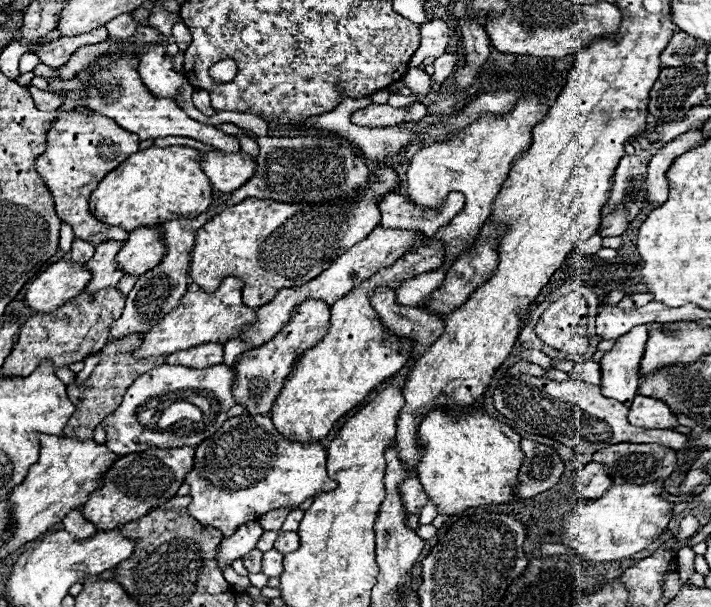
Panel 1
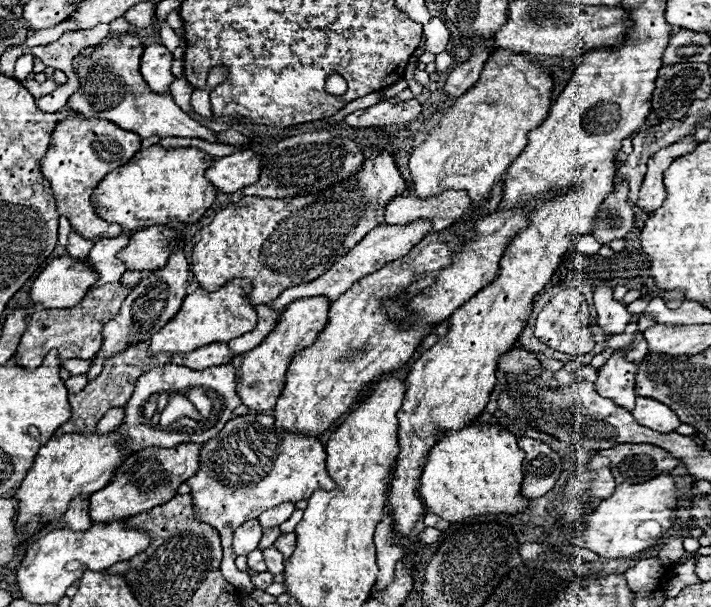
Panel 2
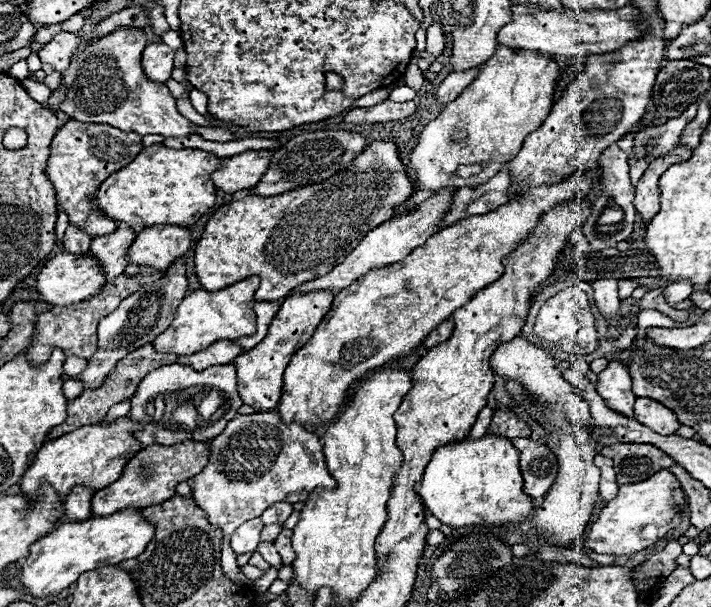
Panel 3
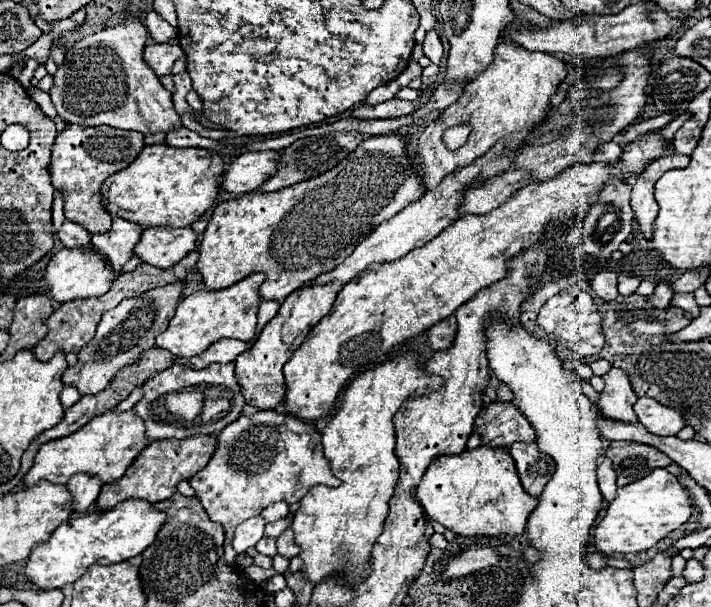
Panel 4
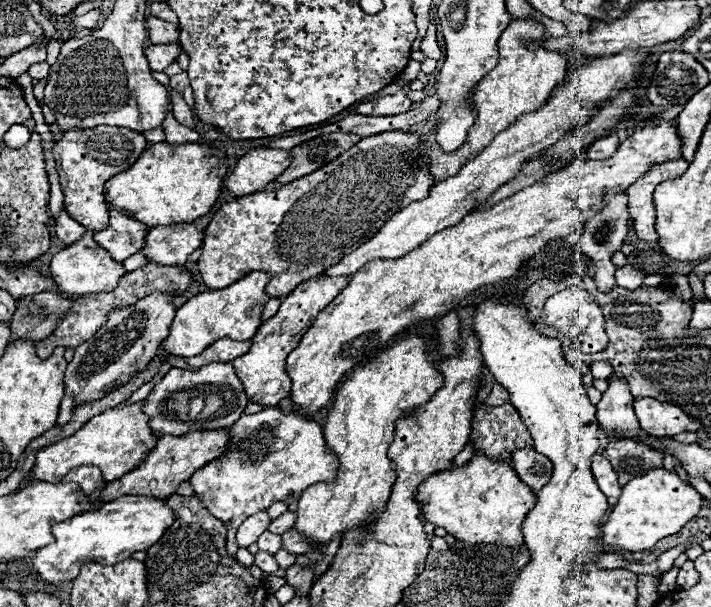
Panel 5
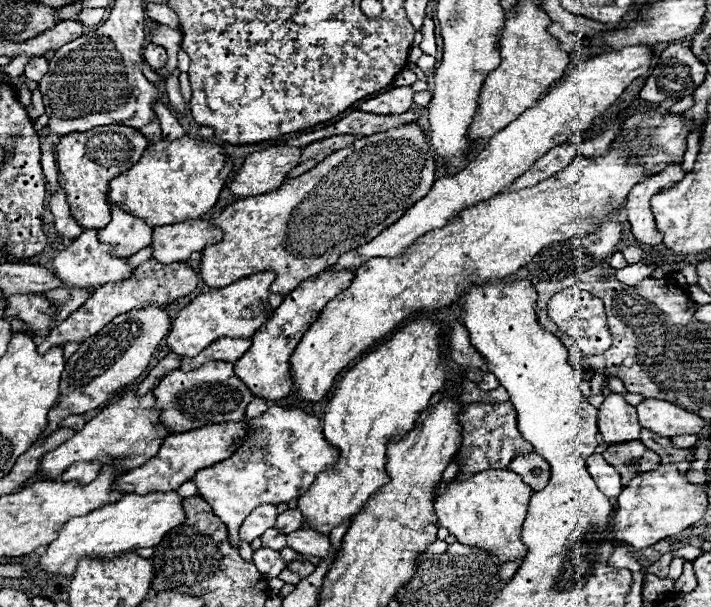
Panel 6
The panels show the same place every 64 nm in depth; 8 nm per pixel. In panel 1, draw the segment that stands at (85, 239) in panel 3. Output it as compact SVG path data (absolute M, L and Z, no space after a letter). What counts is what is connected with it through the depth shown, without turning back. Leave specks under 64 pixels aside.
M74 238L72 242L72 248L70 248L70 258L84 264L86 260L90 260L90 256L94 254L94 246L90 242L84 242L84 240L78 240Z

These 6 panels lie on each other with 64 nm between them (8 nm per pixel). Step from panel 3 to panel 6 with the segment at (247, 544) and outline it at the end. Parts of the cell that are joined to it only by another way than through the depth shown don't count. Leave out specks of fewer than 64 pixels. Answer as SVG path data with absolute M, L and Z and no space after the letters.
M262 504L262 506L254 508L254 512L240 526L240 540L252 542L254 538L262 536L268 528L272 528L276 524L276 518L278 518L278 512L276 512L274 504Z

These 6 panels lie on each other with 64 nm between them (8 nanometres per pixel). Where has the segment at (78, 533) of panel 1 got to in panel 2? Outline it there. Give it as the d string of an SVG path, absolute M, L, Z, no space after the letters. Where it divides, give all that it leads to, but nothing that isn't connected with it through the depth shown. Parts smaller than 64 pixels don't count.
M80 496L74 498L74 500L70 502L66 514L64 514L64 522L66 522L66 526L70 526L70 528L86 530L86 528L92 524L92 520L90 520L90 516L88 516L88 498L80 498Z

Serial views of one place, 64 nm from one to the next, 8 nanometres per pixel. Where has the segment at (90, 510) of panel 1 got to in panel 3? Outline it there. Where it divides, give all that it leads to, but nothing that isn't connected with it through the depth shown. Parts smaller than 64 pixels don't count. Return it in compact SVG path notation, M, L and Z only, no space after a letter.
M186 440L186 442L178 442L178 444L170 444L170 446L164 446L164 444L146 446L126 464L122 476L114 484L110 484L94 494L92 514L108 516L110 512L118 512L124 506L148 508L150 504L166 502L168 498L172 498L176 494L176 486L180 482L190 480L206 466L208 456L210 456L208 440L206 442Z

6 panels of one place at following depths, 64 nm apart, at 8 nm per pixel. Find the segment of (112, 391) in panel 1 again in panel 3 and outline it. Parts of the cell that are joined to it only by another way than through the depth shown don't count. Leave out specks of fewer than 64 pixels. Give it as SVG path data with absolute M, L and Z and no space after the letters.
M146 344L146 346L138 348L138 350L134 350L130 356L126 356L124 360L120 360L120 362L116 364L114 372L110 372L110 376L104 380L104 384L102 384L98 390L84 390L76 400L70 400L70 402L68 402L68 418L66 418L66 422L62 422L60 426L54 426L54 428L46 434L46 440L64 436L64 434L68 434L68 432L72 432L72 430L76 430L76 428L80 428L80 426L86 426L86 424L96 424L98 420L102 420L102 418L108 414L108 410L110 410L114 404L118 404L118 402L130 398L130 396L136 392L140 380L142 380L148 372L152 372L152 370L156 370L156 368L160 368L160 366L166 366L166 364L174 364L176 358L178 358L176 354L156 352L156 350L152 348L152 344Z

